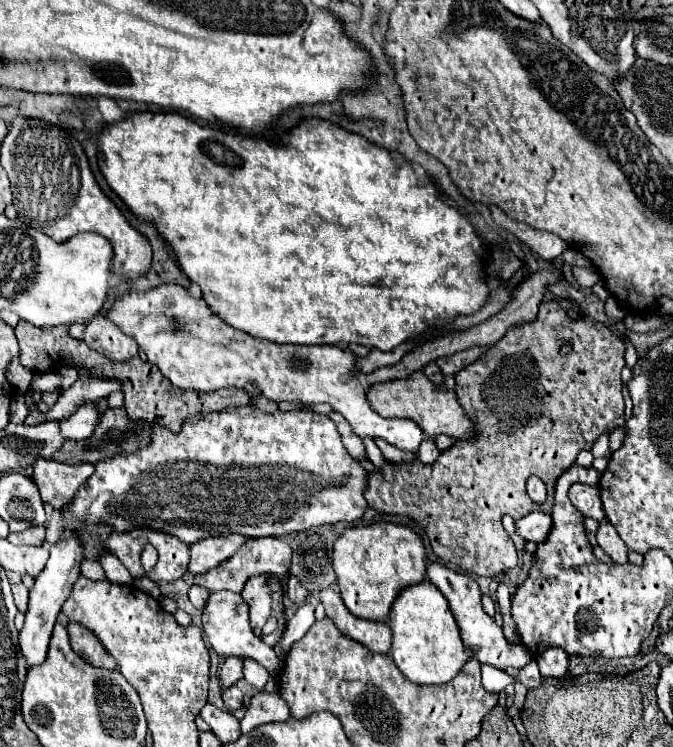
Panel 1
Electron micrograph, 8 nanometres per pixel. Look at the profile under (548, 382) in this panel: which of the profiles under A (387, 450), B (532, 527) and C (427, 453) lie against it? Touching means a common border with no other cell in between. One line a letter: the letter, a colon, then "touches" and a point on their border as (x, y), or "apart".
A: touches (402, 463)
B: touches (532, 512)
C: touches (427, 463)

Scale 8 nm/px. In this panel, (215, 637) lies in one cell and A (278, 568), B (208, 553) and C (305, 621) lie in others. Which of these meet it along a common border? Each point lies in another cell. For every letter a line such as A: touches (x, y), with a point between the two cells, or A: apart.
A: touches (227, 590)
B: apart
C: touches (276, 654)

